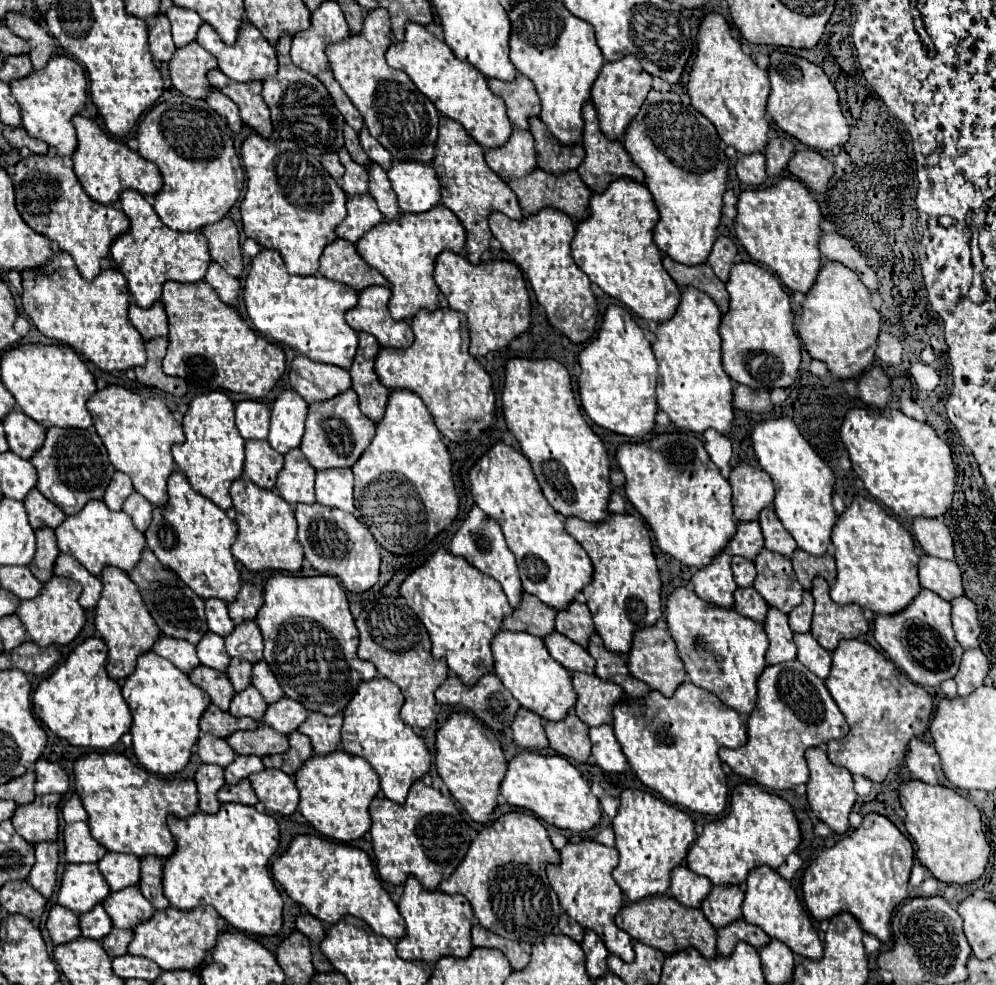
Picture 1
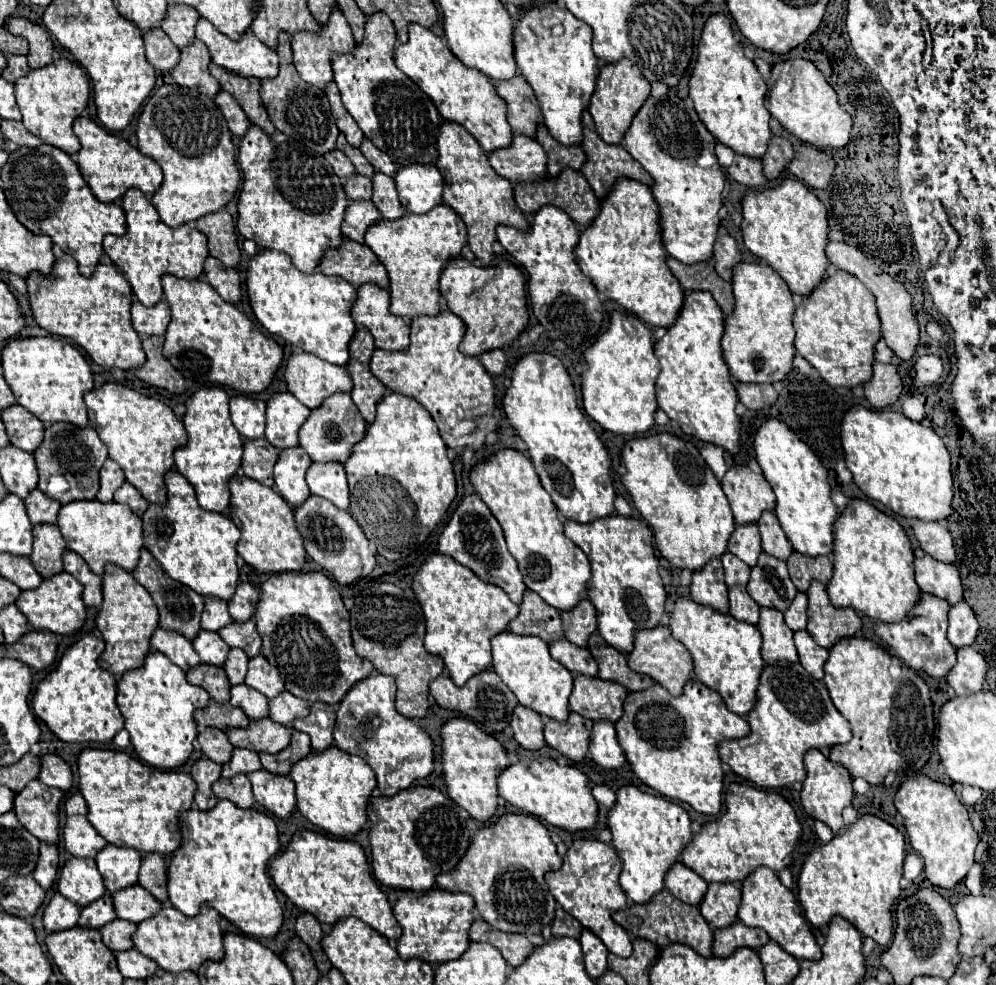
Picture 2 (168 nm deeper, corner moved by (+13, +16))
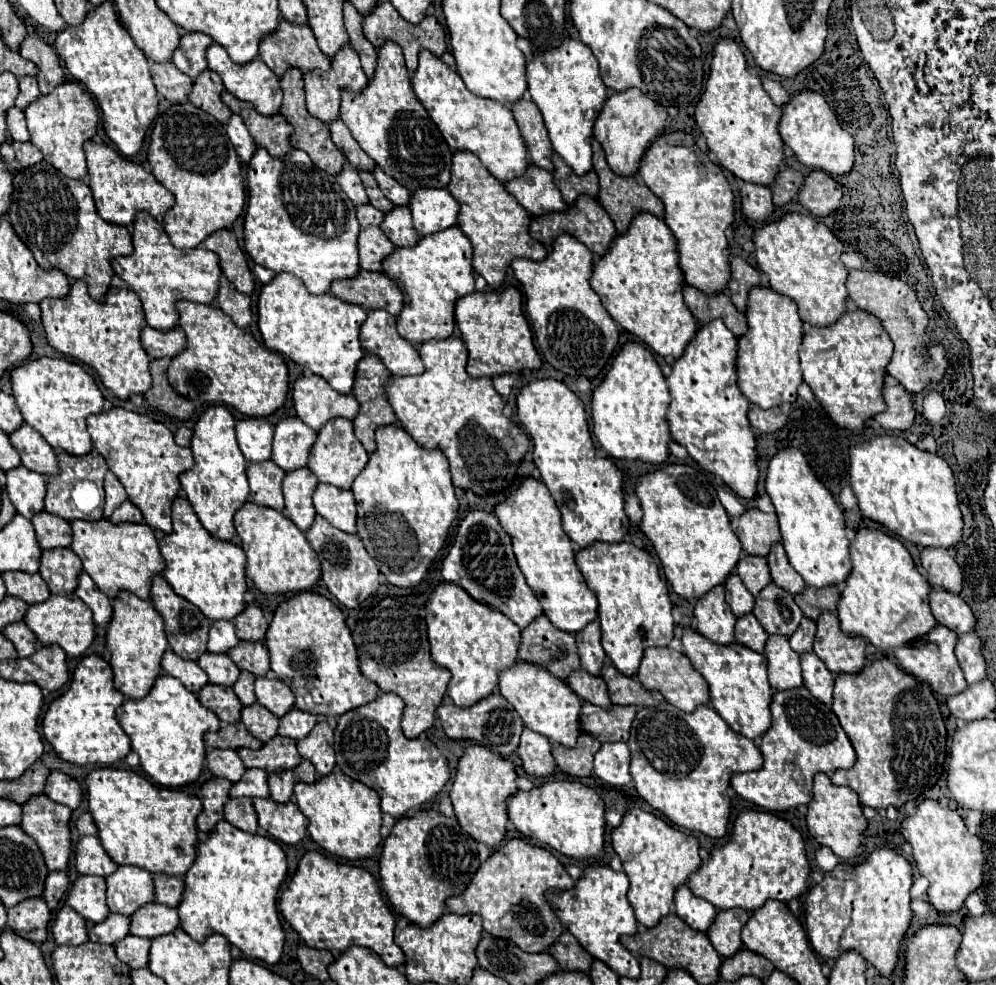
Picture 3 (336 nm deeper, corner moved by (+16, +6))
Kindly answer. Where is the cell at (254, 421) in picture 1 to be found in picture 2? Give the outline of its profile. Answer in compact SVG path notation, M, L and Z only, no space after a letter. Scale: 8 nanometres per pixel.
M253 396L231 398L231 420L237 432L245 440L257 440L265 436L265 402Z

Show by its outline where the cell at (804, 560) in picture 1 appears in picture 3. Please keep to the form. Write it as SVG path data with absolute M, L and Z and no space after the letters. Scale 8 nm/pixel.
M806 586L804 592L794 596L794 600L800 606L800 610L804 612L804 616L812 618L812 620L816 620L822 610L834 612L838 598L840 598L838 586L824 586L824 588Z

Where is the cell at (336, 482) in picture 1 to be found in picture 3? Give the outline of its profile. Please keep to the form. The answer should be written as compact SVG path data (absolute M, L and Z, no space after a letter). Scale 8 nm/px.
M320 482L314 494L314 508L332 526L344 532L356 532L356 502L350 490L340 490L338 486Z

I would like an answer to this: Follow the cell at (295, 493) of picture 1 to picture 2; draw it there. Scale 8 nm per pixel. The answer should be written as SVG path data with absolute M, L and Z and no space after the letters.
M303 448L281 450L275 464L275 490L289 502L291 508L299 508L309 496L309 486L305 482L305 472L311 466L311 458Z

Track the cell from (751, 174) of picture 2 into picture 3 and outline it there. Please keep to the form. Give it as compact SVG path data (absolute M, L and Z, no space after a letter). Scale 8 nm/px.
M744 182L744 186L740 188L740 198L746 216L750 216L752 220L762 222L772 214L772 192L768 186Z

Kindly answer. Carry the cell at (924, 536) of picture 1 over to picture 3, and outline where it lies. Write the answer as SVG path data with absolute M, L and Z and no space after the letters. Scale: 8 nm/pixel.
M920 546L920 562L928 572L928 582L932 586L940 586L950 592L962 590L962 570L950 550Z

